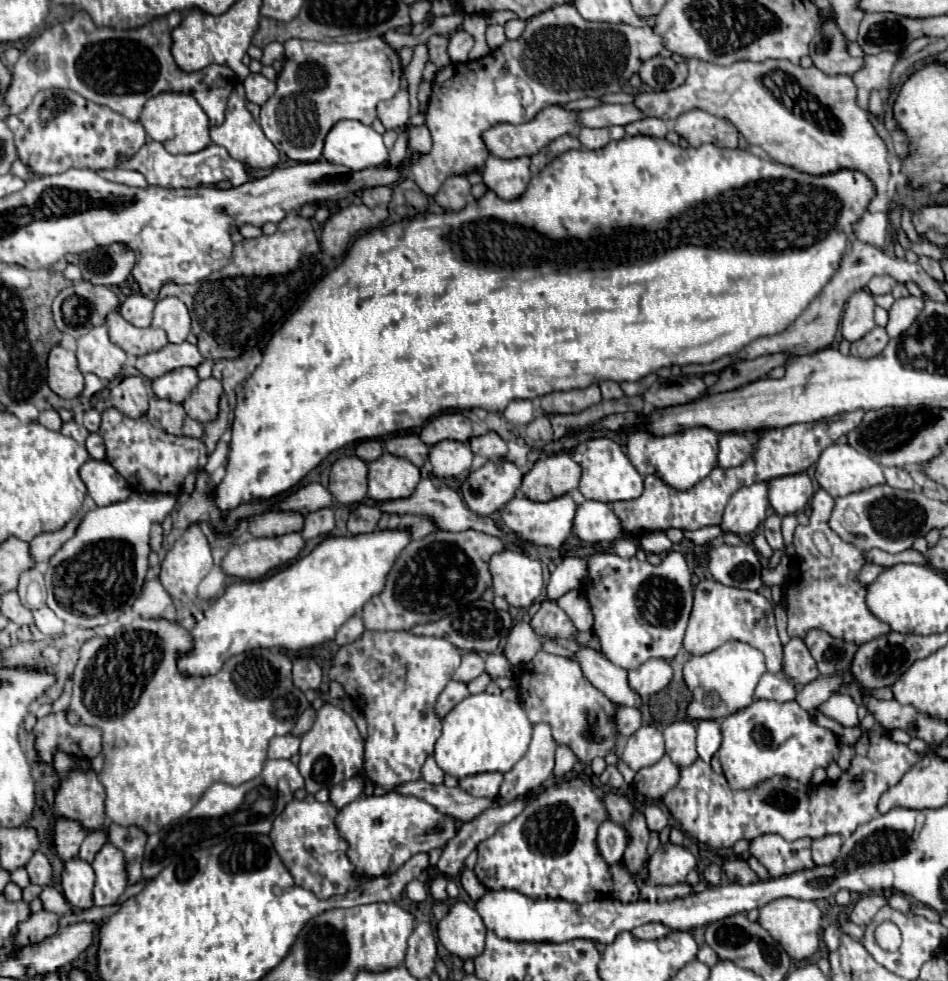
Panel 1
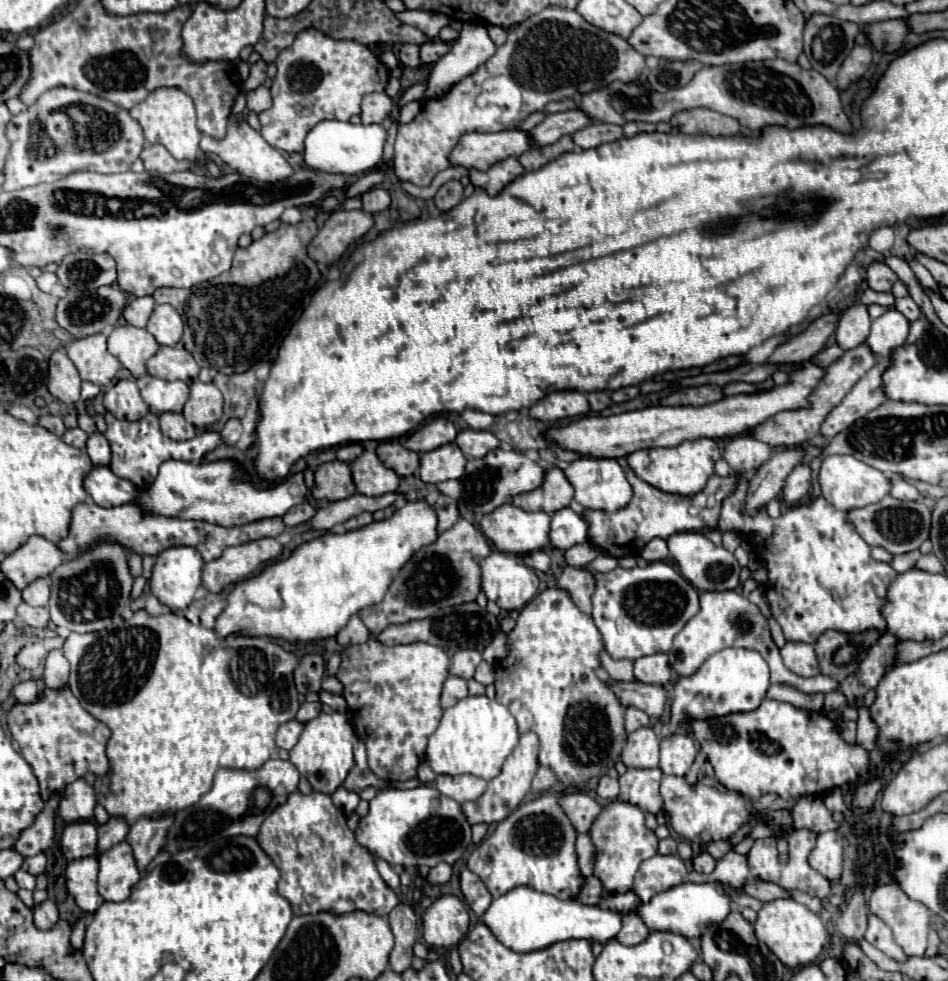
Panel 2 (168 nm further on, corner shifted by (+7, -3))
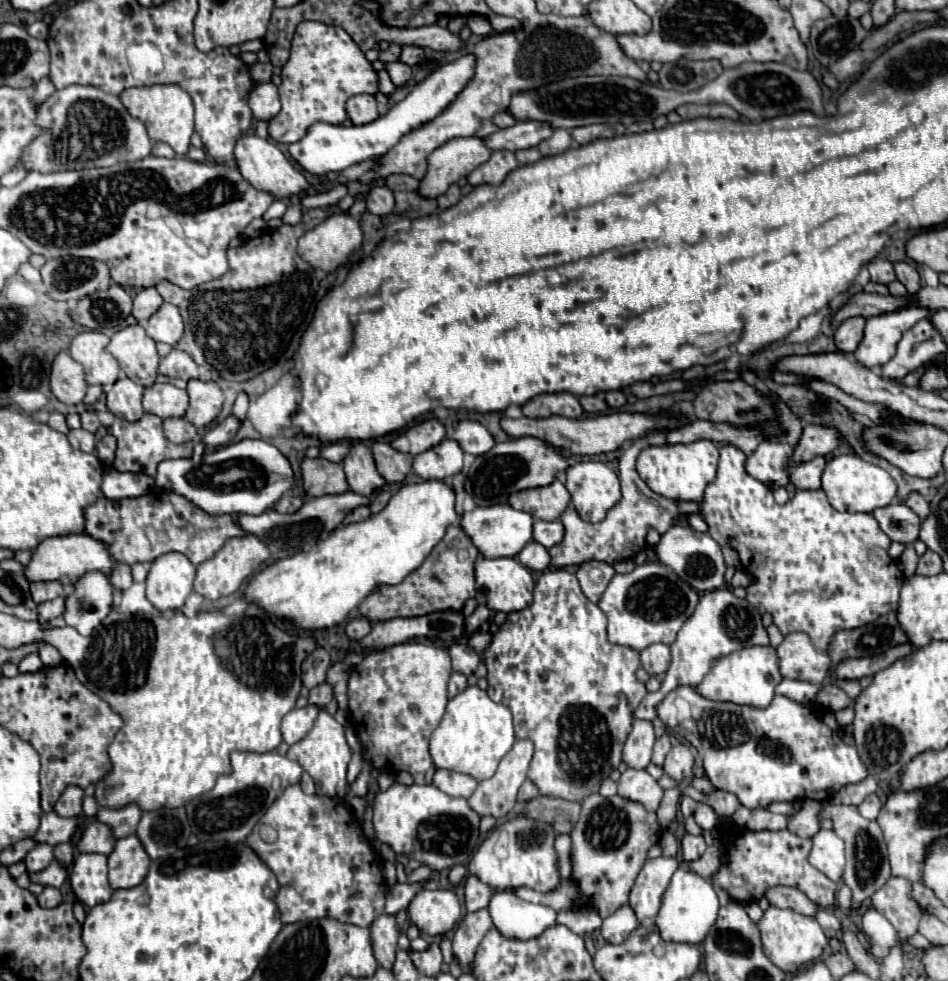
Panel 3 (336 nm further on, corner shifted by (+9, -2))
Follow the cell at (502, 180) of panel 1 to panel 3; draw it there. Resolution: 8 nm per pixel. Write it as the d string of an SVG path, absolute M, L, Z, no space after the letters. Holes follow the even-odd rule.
M493 151L491 159L483 165L479 165L469 177L467 181L475 187L475 185L499 185L503 183L503 179L515 171L519 167L515 155L511 151Z

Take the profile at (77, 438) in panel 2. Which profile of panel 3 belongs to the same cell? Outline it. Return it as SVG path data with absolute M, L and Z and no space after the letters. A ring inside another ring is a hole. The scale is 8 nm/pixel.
M71 429L67 439L79 451L85 451L85 453L93 453L95 451L95 435L85 431L85 429Z

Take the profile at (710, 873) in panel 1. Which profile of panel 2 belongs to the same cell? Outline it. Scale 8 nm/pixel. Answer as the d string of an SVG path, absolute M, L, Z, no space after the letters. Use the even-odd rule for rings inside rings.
M701 852L701 854L697 854L697 856L693 858L693 868L695 868L697 872L711 874L713 868L715 868L715 864L717 864L717 860L715 860L709 852Z

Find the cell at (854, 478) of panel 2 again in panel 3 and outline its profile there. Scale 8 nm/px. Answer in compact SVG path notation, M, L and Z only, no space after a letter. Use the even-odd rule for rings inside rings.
M837 455L827 461L827 467L821 477L821 487L827 493L827 499L833 509L837 511L873 511L875 507L889 505L895 497L897 485L891 479L891 475L881 469L879 465L873 465L869 461L863 461L857 455Z

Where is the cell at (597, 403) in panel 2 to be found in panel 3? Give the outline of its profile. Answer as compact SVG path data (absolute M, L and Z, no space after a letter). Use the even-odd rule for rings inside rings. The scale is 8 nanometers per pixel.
M603 395L579 397L579 403L581 403L581 407L583 407L587 413L599 413L599 411L605 411L605 409L607 409L607 403L605 403Z

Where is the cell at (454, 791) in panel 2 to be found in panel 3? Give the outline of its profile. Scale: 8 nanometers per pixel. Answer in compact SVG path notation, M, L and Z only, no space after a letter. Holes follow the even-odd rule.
M435 771L435 777L433 777L433 785L439 787L443 793L451 795L451 797L463 797L463 799L469 799L475 791L475 787L479 785L479 781L471 775L465 775L465 773L457 773L457 771Z

